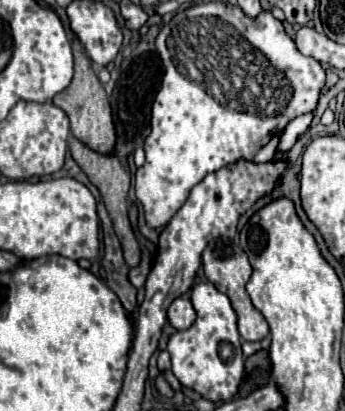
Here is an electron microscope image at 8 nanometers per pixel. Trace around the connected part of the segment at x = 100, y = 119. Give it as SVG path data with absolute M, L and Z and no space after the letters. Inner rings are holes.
M78 38L72 40L72 48L74 48L74 78L66 90L54 96L54 104L68 114L70 130L78 140L82 140L86 146L90 146L100 154L110 154L116 144L116 130L112 124L112 110L106 98L104 86L100 84L96 72L92 70L92 62L84 46L78 42Z

